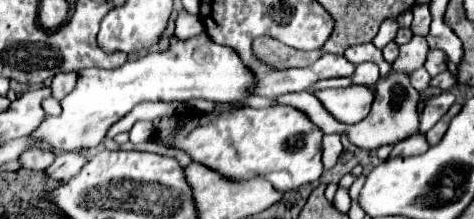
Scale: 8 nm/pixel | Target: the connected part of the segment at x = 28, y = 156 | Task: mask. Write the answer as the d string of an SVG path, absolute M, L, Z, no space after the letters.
M29 149L21 155L21 163L27 169L45 169L49 167L49 161L53 161L55 155L49 149Z

